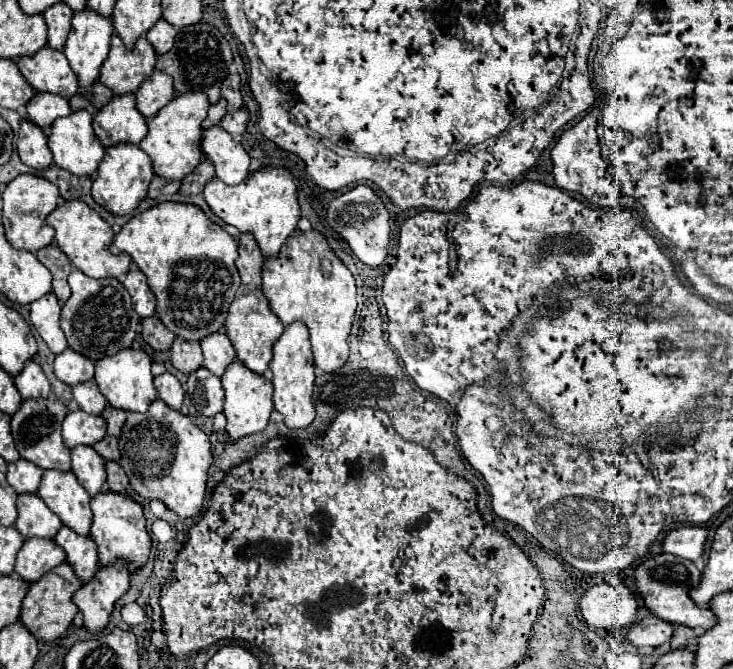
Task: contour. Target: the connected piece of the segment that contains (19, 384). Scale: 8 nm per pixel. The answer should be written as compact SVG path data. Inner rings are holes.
M30 358L24 364L22 372L14 376L14 384L22 394L22 398L48 398L50 394L50 384L36 358Z

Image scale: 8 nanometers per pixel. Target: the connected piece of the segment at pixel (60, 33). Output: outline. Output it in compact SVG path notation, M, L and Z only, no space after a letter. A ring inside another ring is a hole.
M58 2L44 12L44 20L48 26L48 46L52 46L52 48L64 46L68 32L70 32L72 14L74 12L66 2Z

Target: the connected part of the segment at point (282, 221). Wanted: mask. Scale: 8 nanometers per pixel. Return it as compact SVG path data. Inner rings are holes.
M260 168L238 186L228 186L220 178L212 178L204 188L204 200L216 216L240 232L252 232L264 256L276 256L300 220L300 204L296 182L286 168Z

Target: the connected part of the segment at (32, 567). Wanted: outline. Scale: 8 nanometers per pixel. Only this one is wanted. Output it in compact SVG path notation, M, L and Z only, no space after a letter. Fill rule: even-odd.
M30 538L24 542L22 550L18 552L18 562L14 572L28 580L34 582L42 578L46 572L50 572L54 566L62 564L66 560L66 552L56 546L54 540L50 538Z

